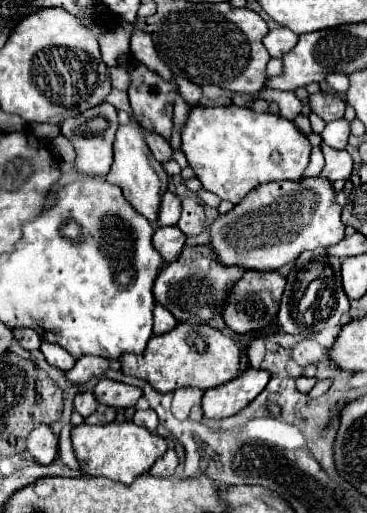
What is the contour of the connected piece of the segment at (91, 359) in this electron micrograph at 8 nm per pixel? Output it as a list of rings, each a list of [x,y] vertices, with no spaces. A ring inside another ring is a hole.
[[[82,356],[76,360],[74,368],[66,372],[66,378],[74,386],[84,386],[92,376],[100,376],[108,368],[110,360],[102,360],[100,356]]]

